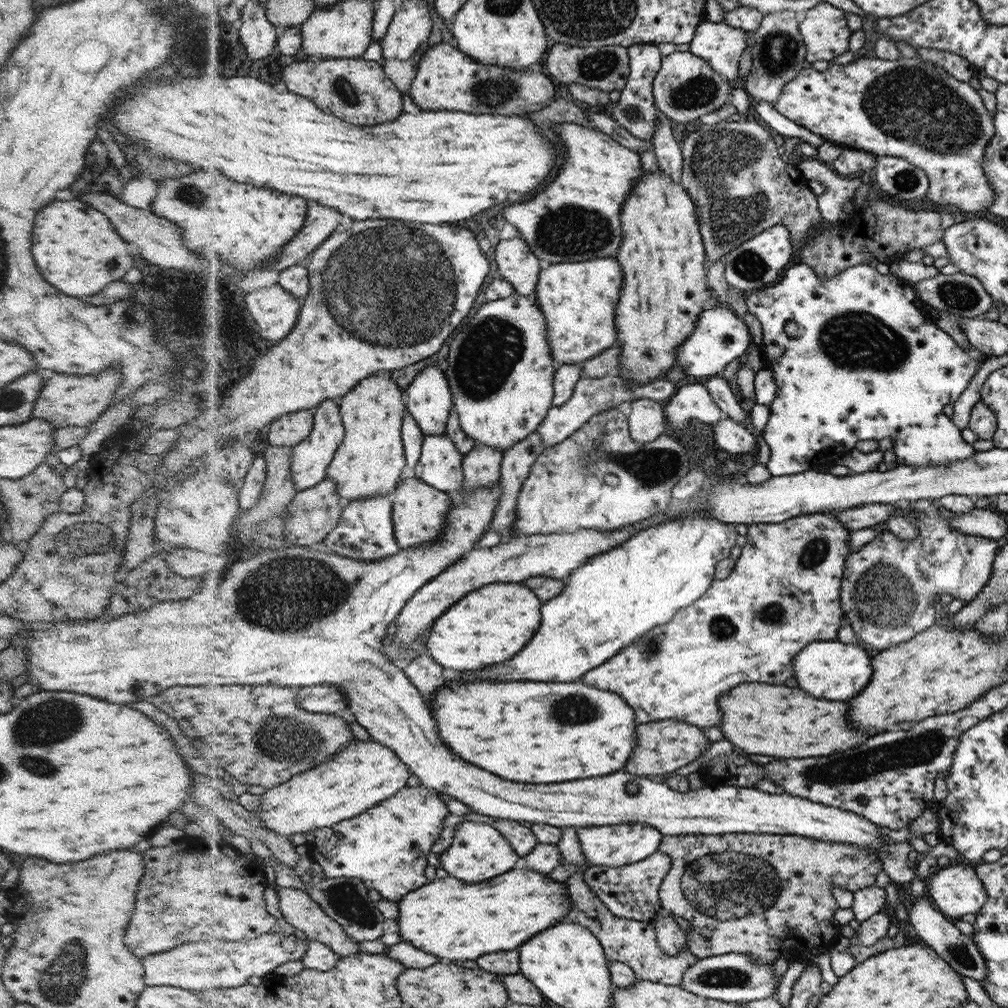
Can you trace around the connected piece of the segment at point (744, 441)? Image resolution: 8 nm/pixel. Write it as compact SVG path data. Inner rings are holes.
M722 419L713 424L714 443L726 452L745 453L753 450L756 438L748 434L744 424L732 419Z

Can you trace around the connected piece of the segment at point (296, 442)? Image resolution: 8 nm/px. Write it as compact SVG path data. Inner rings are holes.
M315 409L302 410L281 416L269 430L270 445L296 448L314 432Z

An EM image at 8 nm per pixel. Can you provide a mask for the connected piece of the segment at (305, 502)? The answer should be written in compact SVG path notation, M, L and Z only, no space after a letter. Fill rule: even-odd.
M330 478L323 480L314 488L299 492L293 503L289 506L290 517L286 521L286 540L290 545L320 547L330 533L339 527L346 505L338 492L338 482Z

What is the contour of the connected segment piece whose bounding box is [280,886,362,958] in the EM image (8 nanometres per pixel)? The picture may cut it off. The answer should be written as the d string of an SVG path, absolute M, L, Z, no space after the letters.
M280 886L280 910L285 920L296 930L303 931L308 941L318 941L333 948L342 958L360 954L360 943L356 939L350 938L348 931L343 925L329 916L326 909L304 890L294 887Z

